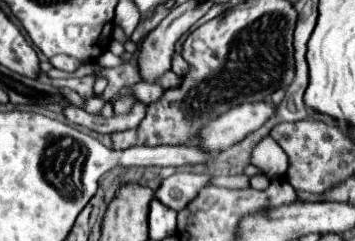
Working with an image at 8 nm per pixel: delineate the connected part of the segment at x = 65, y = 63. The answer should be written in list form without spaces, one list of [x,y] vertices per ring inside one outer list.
[[[66,55],[54,57],[54,67],[56,67],[56,69],[62,69],[62,71],[68,71],[68,73],[74,73],[80,65],[82,65],[82,61],[72,59],[72,57],[66,57]]]

